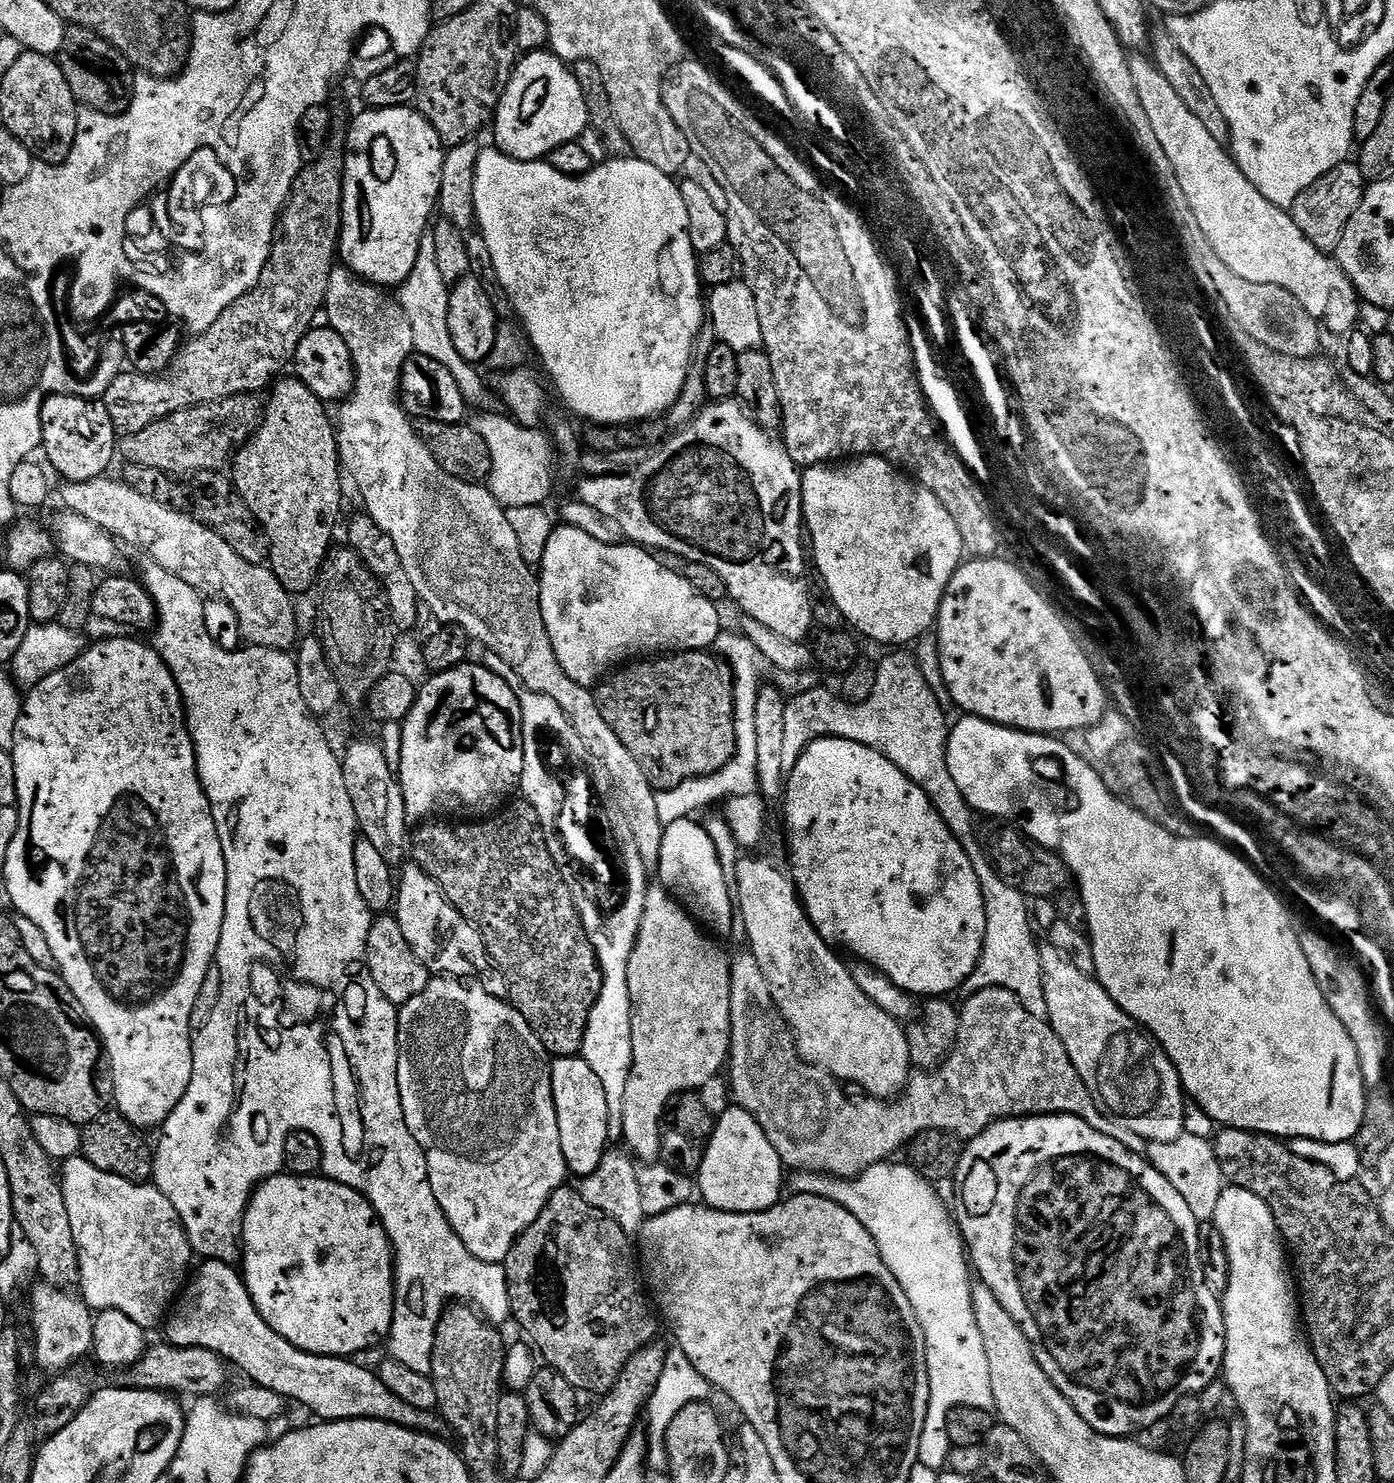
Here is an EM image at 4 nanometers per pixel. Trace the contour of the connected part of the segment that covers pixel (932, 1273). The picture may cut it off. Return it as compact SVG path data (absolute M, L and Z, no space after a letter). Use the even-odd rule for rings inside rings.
M885 1162L865 1169L860 1176L841 1178L821 1175L819 1195L838 1202L874 1238L886 1266L898 1278L898 1286L910 1298L910 1306L922 1326L926 1342L926 1366L930 1382L930 1402L926 1414L926 1425L943 1425L944 1417L952 1408L974 1406L975 1408L995 1409L994 1390L990 1390L990 1368L986 1362L986 1346L982 1346L982 1334L978 1334L978 1324L972 1310L973 1277L970 1275L970 1260L966 1255L964 1238L956 1227L953 1213L940 1201L933 1185L925 1180L915 1168L904 1164Z

